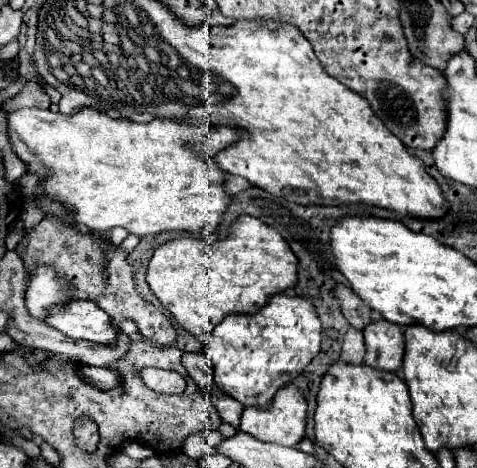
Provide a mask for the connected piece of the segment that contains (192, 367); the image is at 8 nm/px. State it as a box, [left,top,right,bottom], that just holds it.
[183,352,221,394]

